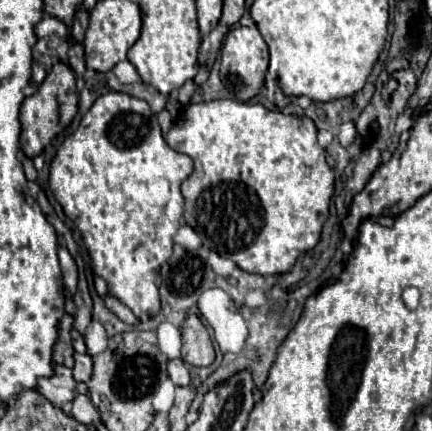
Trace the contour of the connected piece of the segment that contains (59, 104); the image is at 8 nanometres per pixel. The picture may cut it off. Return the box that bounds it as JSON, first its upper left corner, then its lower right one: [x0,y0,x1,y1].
[21,63,79,159]

